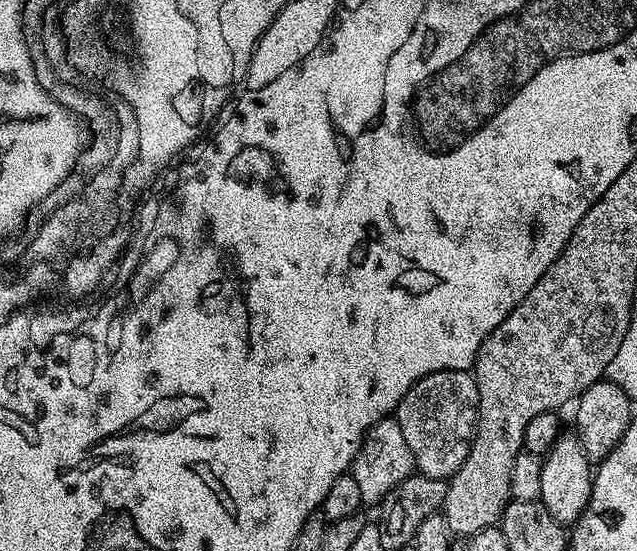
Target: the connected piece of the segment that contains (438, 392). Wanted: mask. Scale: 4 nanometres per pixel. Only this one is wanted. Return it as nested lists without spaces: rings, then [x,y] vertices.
[[[459,369],[458,371],[438,371],[426,375],[397,403],[394,410],[394,419],[398,427],[402,427],[402,439],[406,439],[406,447],[416,460],[416,469],[425,477],[450,479],[466,459],[472,446],[472,437],[476,434],[476,412],[478,411],[478,391],[476,379],[471,372]]]

